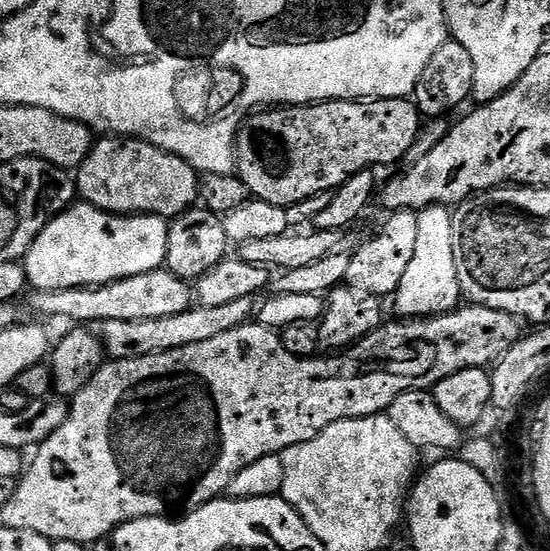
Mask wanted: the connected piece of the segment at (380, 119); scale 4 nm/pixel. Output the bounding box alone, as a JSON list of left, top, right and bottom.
[236,98,424,207]

